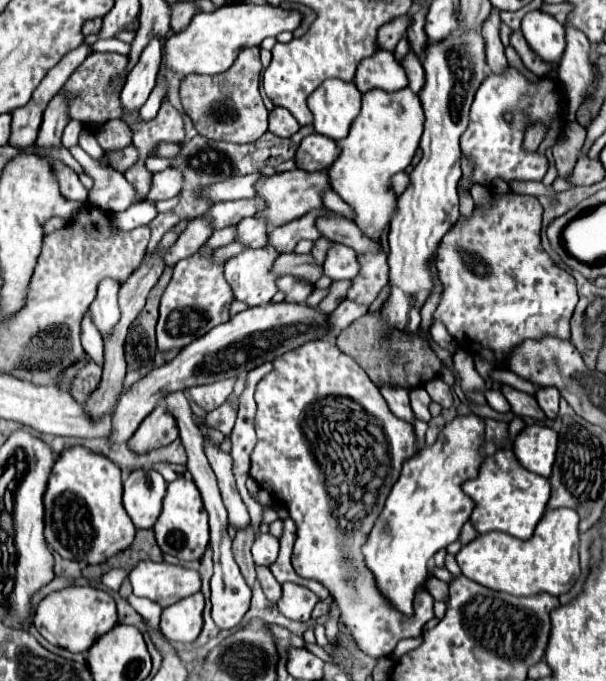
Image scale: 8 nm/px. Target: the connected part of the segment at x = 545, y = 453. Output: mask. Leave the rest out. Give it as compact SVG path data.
M529 425L513 441L513 453L519 463L541 477L551 475L557 451L557 433L547 425Z

